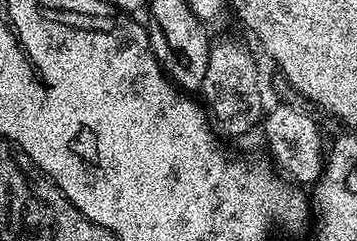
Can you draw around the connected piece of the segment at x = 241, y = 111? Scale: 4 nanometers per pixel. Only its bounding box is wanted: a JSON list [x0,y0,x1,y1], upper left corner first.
[200,41,265,137]

